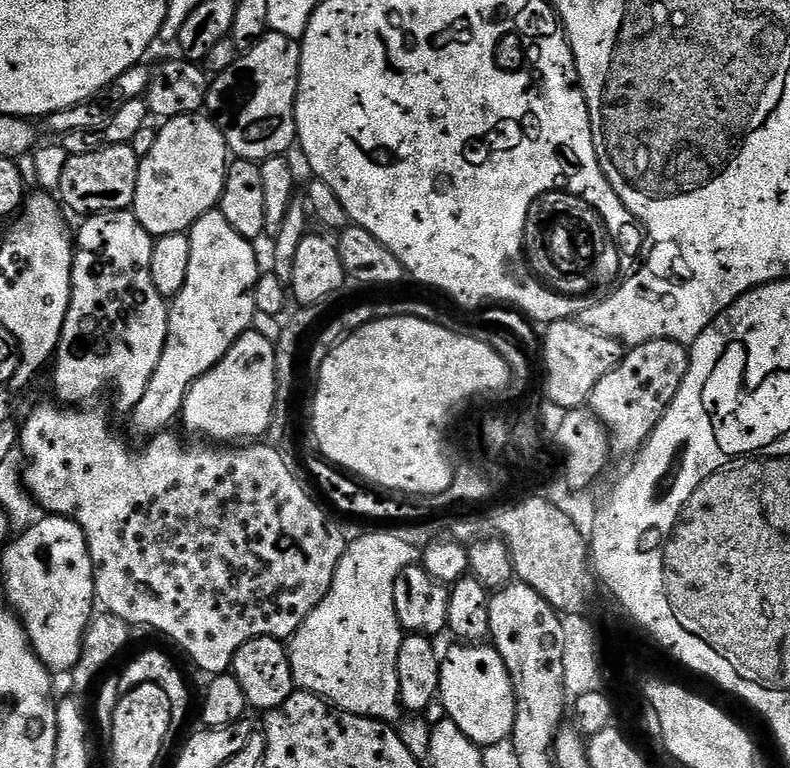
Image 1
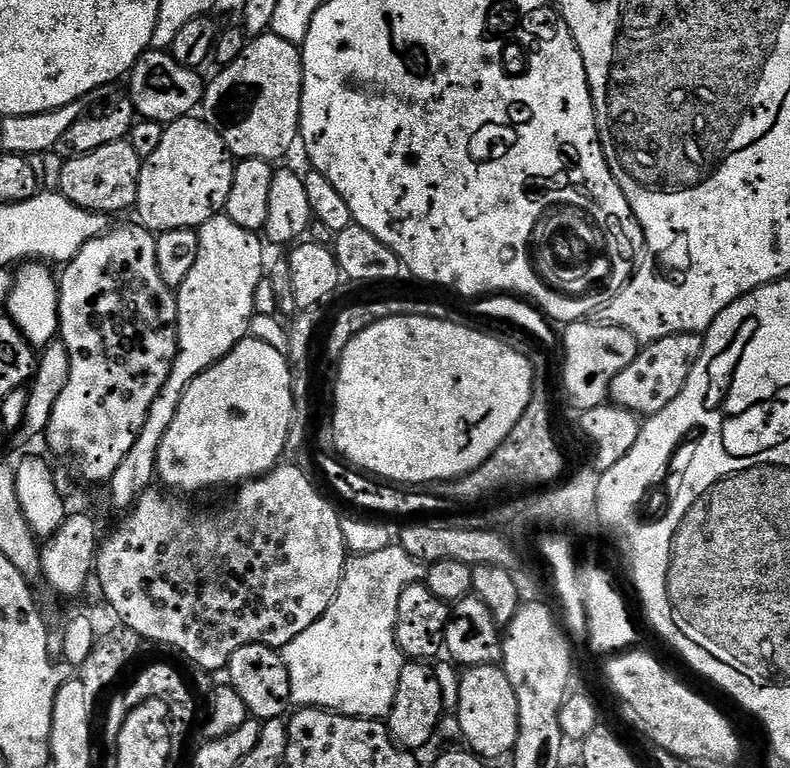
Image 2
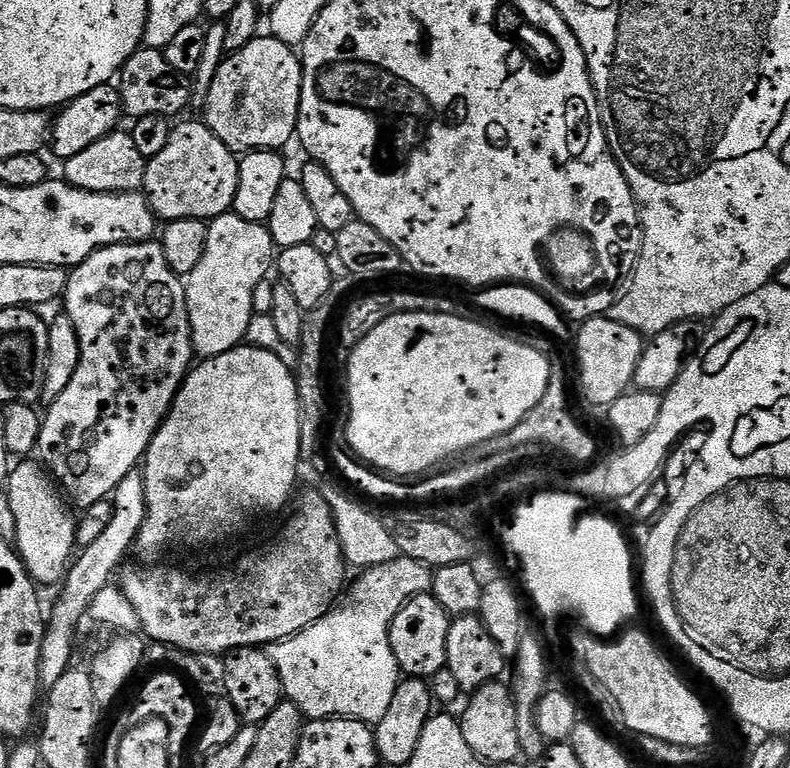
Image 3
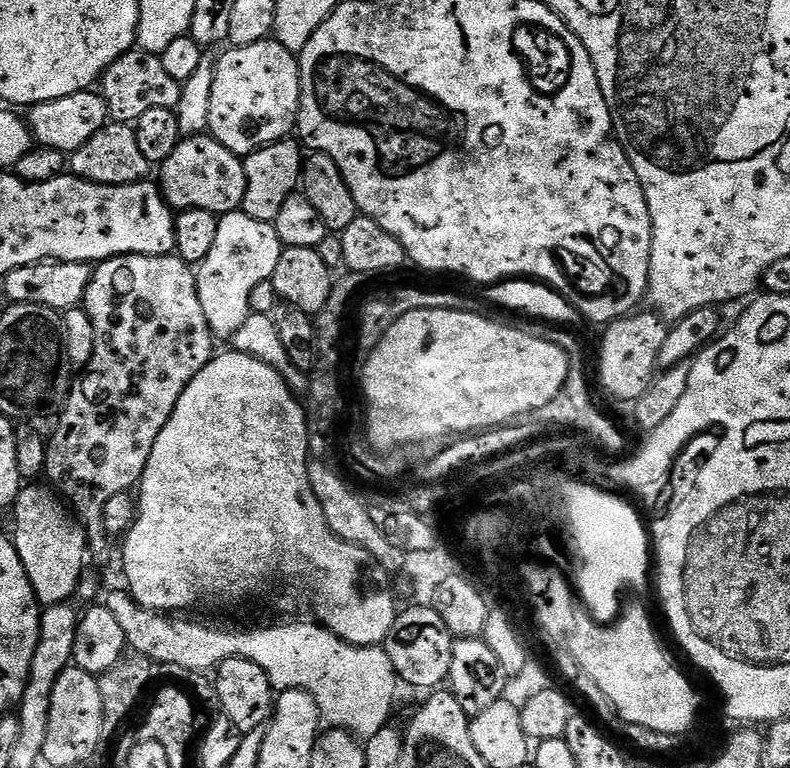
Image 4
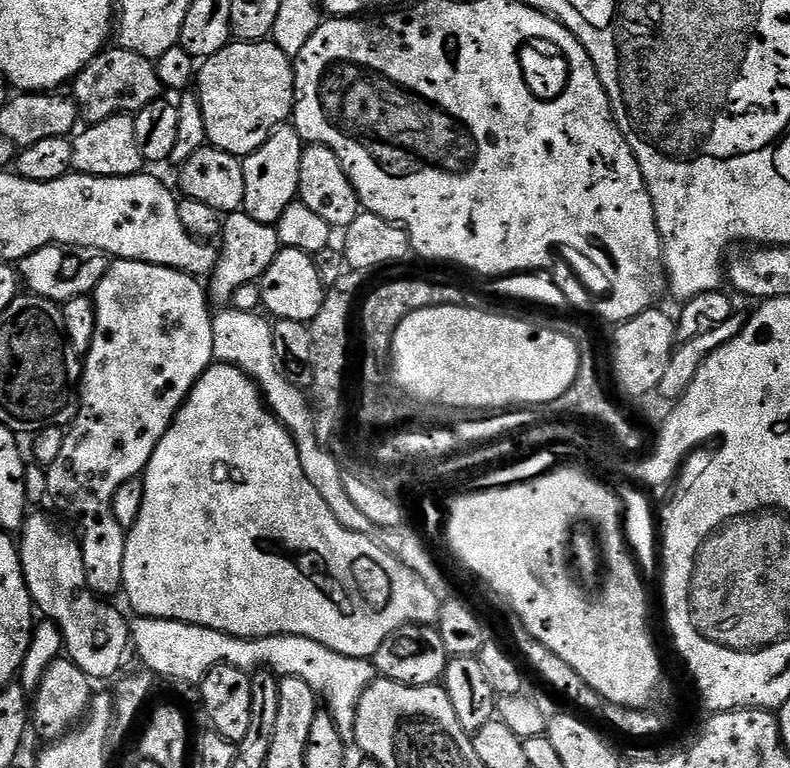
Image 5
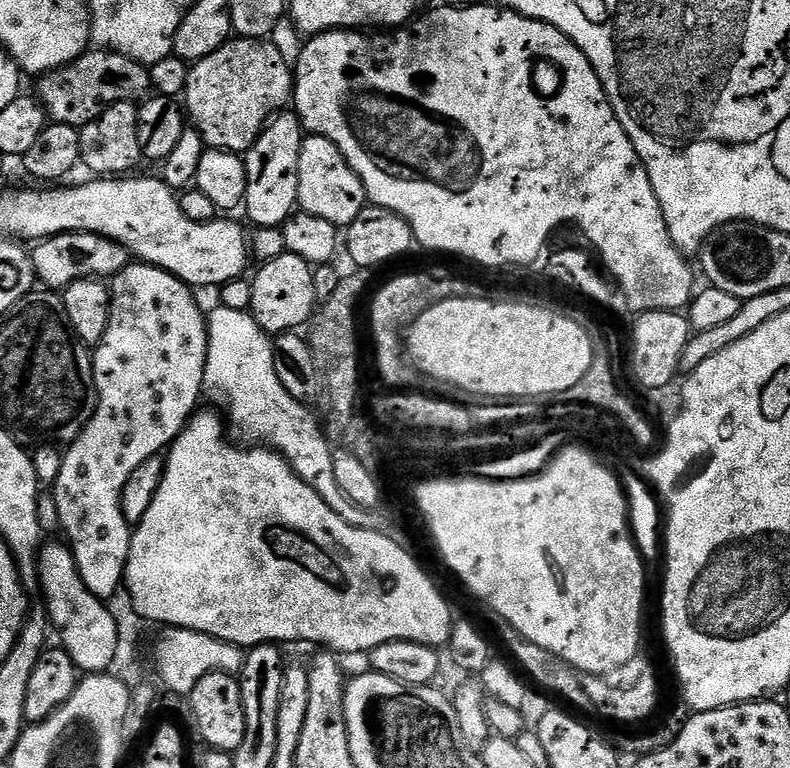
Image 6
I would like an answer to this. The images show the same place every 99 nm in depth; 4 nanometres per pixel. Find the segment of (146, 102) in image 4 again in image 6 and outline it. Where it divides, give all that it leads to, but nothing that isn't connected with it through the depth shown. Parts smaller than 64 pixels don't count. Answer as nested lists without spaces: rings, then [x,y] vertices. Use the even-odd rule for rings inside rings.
[[[107,50],[83,52],[74,62],[43,73],[39,80],[35,95],[44,106],[47,119],[53,124],[79,129],[94,122],[94,118],[101,116],[112,104],[143,101],[152,88],[149,65],[134,62],[134,58],[126,58],[126,54]]]

